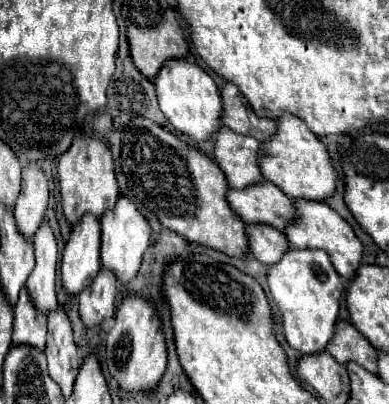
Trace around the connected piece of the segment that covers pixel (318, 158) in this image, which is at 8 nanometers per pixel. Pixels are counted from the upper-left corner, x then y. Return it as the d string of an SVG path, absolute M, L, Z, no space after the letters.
M283 113L277 119L275 135L261 143L259 169L269 183L277 185L291 199L323 201L335 189L335 171L323 143L307 129L303 121L299 121L299 117L291 113Z

